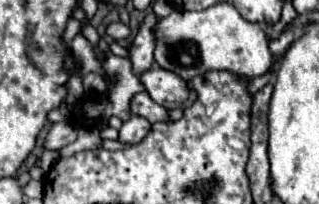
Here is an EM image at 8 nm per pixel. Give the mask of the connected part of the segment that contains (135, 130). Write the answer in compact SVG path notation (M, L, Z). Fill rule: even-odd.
M131 116L127 122L123 122L121 130L119 130L119 140L125 144L139 144L151 130L151 122L147 122L147 118L139 118L139 116Z

